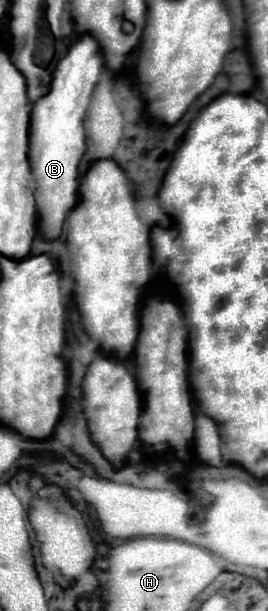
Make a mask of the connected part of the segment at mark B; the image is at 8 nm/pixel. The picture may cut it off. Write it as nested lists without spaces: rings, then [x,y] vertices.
[[[78,34],[56,64],[48,94],[40,96],[32,108],[28,160],[34,178],[34,198],[40,214],[40,228],[48,240],[62,234],[64,218],[78,202],[78,162],[86,150],[84,118],[102,66],[104,56],[98,42],[90,34]]]

